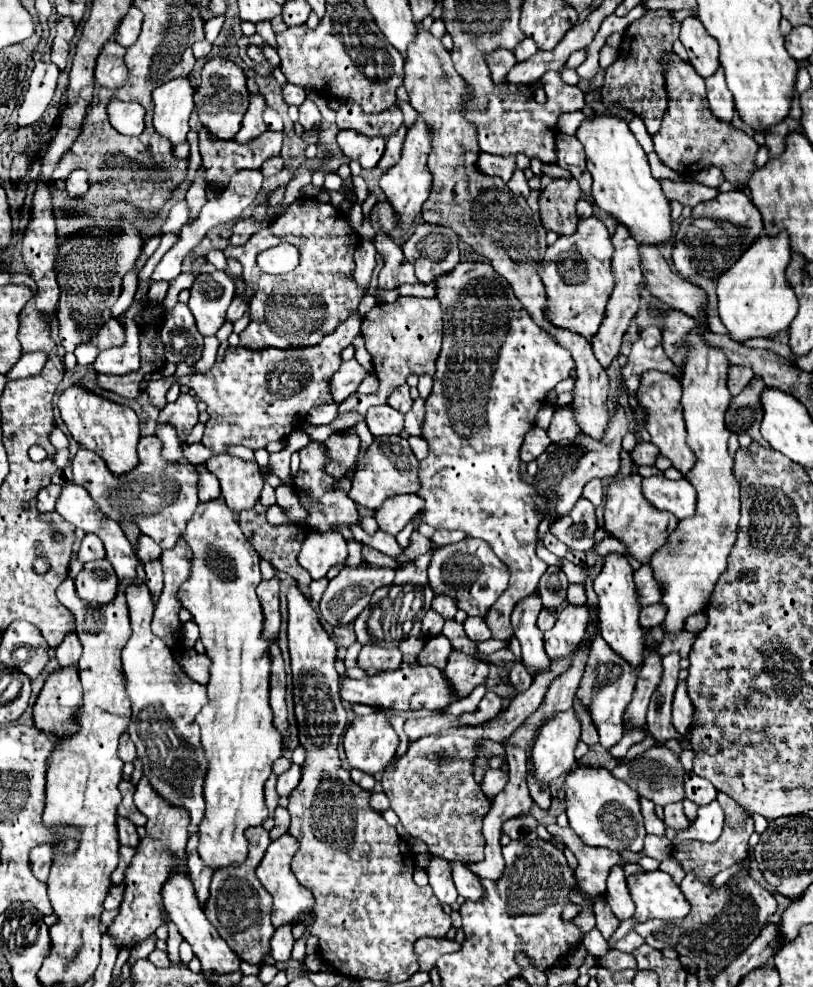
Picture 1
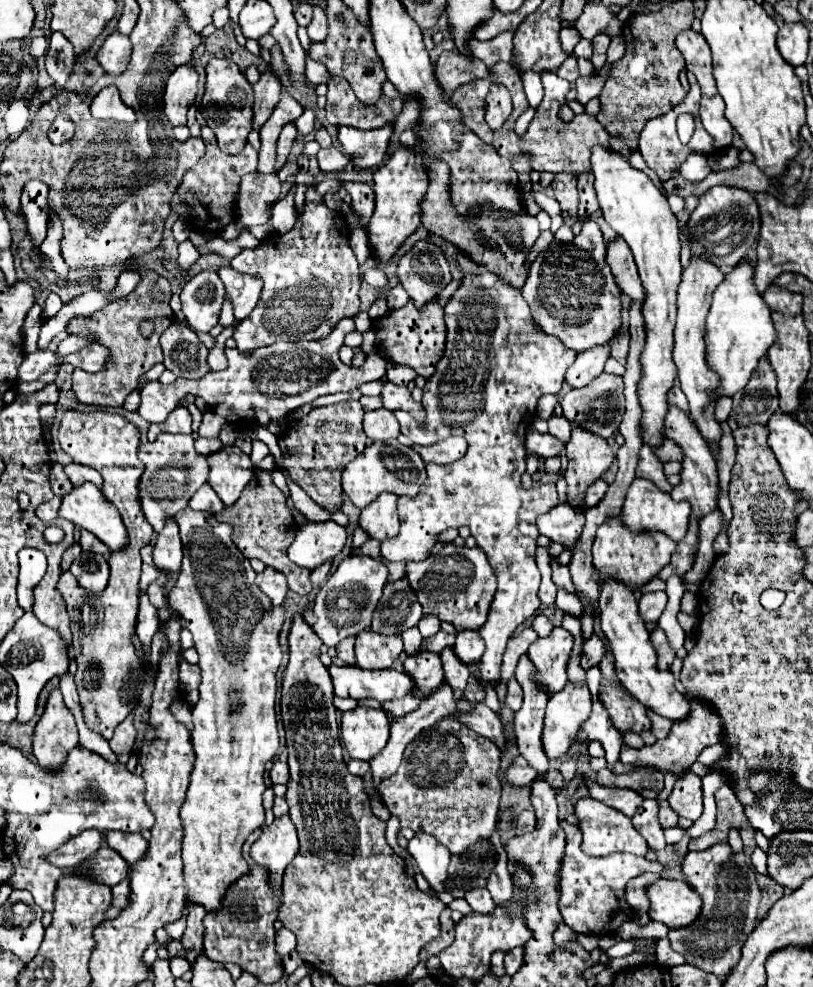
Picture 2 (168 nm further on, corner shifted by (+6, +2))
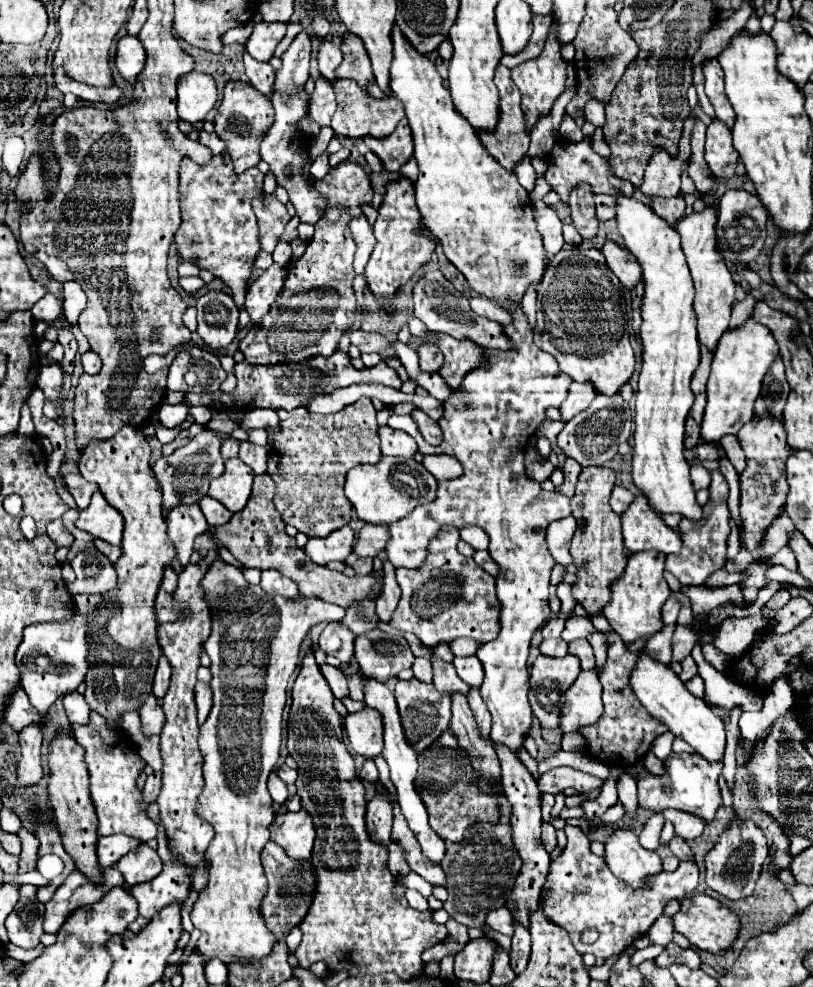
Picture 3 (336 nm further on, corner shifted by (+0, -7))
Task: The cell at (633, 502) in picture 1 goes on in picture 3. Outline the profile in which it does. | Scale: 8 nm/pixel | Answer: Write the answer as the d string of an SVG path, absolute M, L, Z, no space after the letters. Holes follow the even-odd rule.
M639 551L637 555L629 555L621 579L613 581L611 601L605 605L603 615L607 617L611 627L621 635L623 643L643 639L647 635L657 633L663 627L661 607L671 593L665 577L663 577L665 559L667 559L667 555L661 555L659 551Z

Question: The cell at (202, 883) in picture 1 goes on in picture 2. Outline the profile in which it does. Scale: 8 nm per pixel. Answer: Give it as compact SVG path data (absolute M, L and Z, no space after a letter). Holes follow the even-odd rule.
M189 906L189 914L187 914L187 930L181 938L181 944L185 948L185 958L187 962L193 966L197 956L203 952L203 908L201 906Z

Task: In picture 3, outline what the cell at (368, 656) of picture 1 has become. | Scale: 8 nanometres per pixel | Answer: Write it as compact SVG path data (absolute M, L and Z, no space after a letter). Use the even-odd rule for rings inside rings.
M379 629L365 635L359 635L355 639L355 659L359 663L359 669L367 677L379 683L387 683L401 669L407 669L413 665L415 657L403 637L387 635ZM365 635L379 635L379 637L371 641Z

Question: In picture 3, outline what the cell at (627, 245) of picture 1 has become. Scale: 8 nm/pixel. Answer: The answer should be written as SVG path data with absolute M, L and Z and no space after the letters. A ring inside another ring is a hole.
M573 381L571 387L569 387L569 395L567 395L565 403L559 407L563 419L569 421L577 413L587 409L589 403L595 399L595 395L597 395L597 391L593 391L593 383L577 383L577 381Z

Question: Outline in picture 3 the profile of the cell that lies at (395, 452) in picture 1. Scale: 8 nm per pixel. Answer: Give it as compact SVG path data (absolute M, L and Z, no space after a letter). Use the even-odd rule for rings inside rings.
M381 457L375 465L357 465L345 479L345 497L351 501L357 517L365 523L393 523L413 511L417 505L431 503L435 499L435 477L415 459Z

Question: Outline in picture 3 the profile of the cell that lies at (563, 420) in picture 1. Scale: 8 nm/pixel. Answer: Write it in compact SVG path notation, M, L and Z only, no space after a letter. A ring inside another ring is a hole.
M529 447L529 449L525 451L525 469L527 469L527 475L529 475L531 479L539 481L539 483L545 481L545 479L549 479L549 475L555 471L555 467L553 467L551 461L539 459L535 447Z

